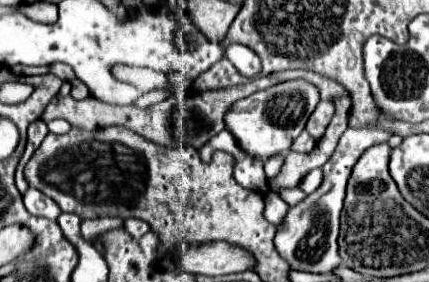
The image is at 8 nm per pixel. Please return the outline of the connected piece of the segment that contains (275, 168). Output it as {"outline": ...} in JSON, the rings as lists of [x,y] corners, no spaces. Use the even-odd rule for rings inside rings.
{"outline":[[[274,156],[274,158],[268,158],[268,160],[264,162],[264,174],[266,174],[266,180],[268,180],[268,182],[272,180],[272,176],[278,176],[282,162],[284,162],[282,156]]]}

